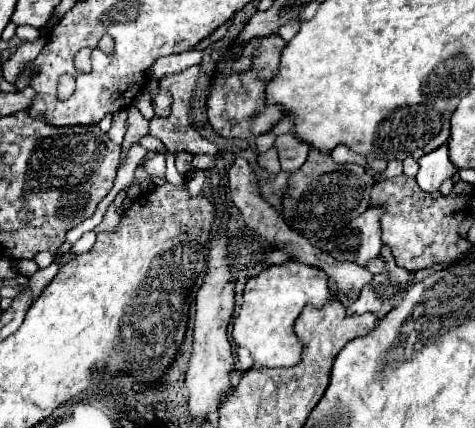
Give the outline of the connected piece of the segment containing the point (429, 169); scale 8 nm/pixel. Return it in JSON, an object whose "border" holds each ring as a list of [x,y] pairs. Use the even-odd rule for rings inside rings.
{"border":[[[443,145],[439,151],[431,151],[431,155],[423,155],[419,159],[419,173],[415,179],[425,193],[435,193],[439,191],[441,183],[451,179],[455,173],[457,169],[447,157],[447,145]]]}

